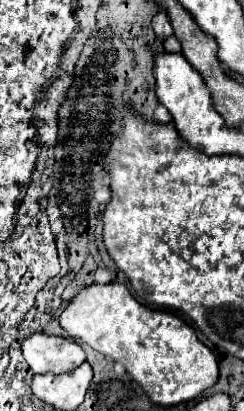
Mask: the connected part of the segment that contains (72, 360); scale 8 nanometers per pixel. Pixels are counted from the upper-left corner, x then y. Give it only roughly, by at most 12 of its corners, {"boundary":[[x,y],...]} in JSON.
{"boundary":[[32,334],[22,354],[36,374],[64,374],[86,354],[70,338]]}

